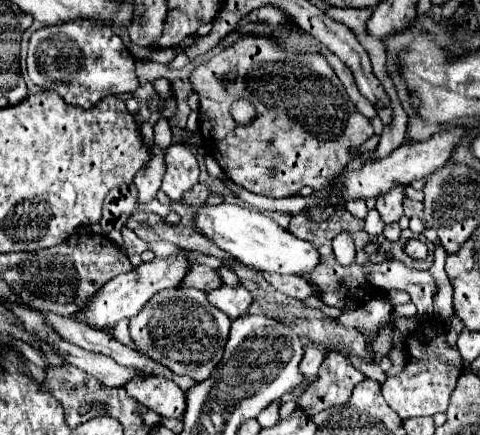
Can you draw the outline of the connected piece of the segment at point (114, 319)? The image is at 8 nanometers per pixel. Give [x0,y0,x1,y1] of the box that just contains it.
[75,249,193,329]

